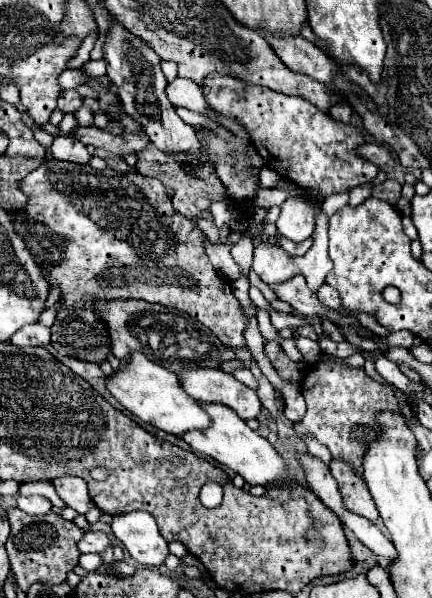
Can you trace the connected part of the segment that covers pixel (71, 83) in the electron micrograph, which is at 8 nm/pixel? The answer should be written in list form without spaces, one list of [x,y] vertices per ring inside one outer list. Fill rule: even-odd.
[[[66,69],[62,75],[60,75],[60,87],[62,89],[76,89],[84,83],[88,83],[90,77],[84,75],[84,69]]]

